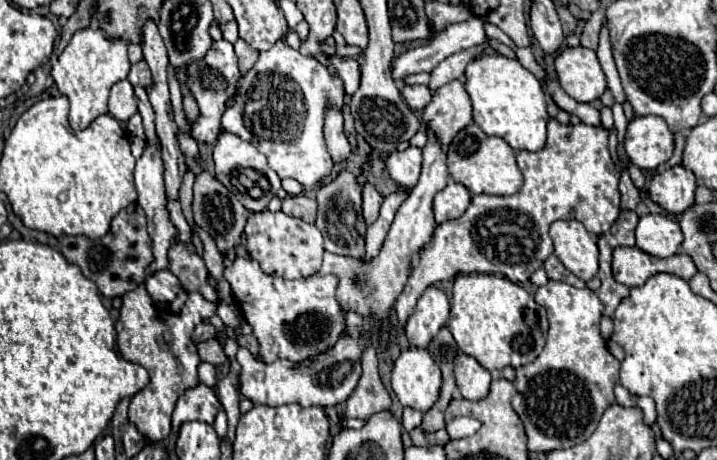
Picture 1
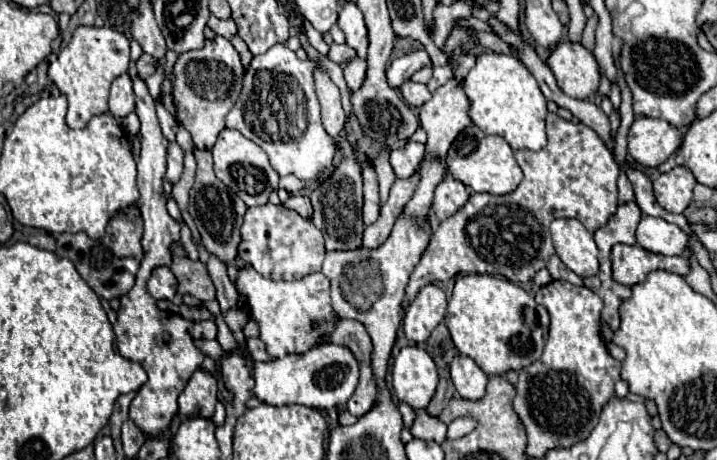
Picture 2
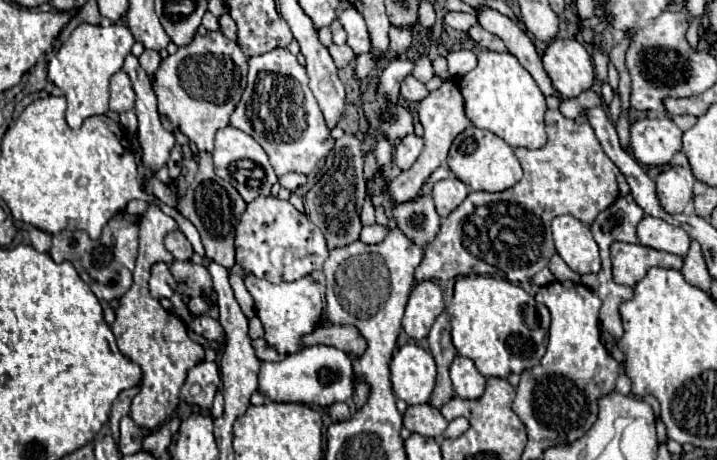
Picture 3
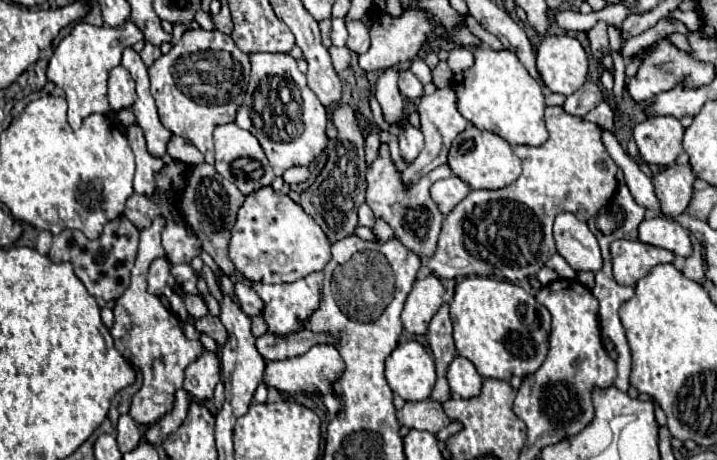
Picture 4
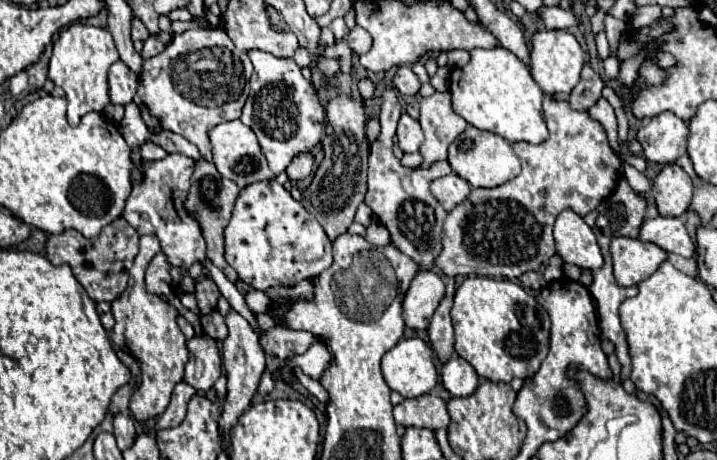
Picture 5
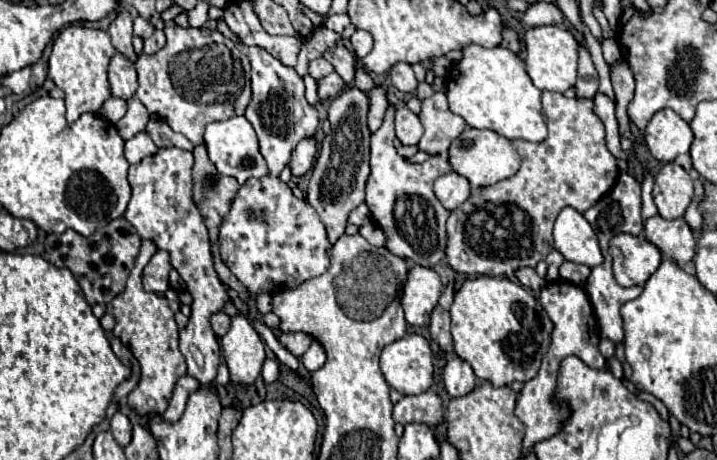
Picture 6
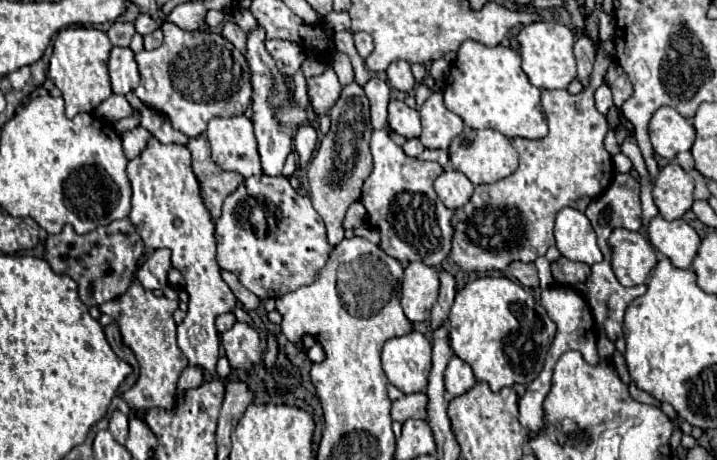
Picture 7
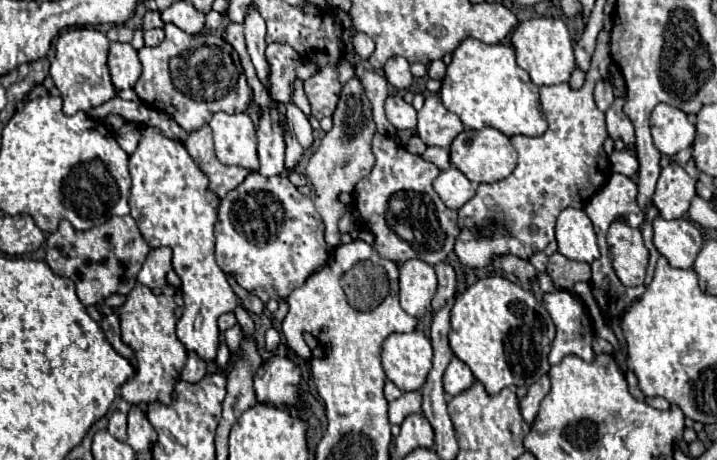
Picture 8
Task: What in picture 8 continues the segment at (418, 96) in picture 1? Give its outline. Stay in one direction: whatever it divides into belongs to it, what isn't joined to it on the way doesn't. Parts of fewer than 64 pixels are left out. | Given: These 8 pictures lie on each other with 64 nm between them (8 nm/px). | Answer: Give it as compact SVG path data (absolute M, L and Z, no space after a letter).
M392 56L386 64L384 64L384 76L388 78L388 82L398 88L398 90L408 90L412 84L412 74L410 74L410 64L408 60L404 60L402 56Z

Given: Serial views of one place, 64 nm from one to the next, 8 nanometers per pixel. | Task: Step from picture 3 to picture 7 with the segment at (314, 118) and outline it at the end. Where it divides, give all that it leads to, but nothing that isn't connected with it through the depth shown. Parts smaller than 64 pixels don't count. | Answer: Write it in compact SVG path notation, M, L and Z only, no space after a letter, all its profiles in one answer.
M256 26L252 32L248 32L248 52L246 52L246 60L248 66L252 70L252 86L254 86L254 104L252 104L252 122L254 122L254 132L256 132L256 140L258 140L258 152L260 152L260 160L262 160L262 170L268 176L280 176L286 156L292 150L292 142L294 142L294 134L298 130L300 124L310 124L308 116L302 108L290 106L288 98L292 92L292 78L282 78L274 60L270 58L270 54L264 48L264 28Z

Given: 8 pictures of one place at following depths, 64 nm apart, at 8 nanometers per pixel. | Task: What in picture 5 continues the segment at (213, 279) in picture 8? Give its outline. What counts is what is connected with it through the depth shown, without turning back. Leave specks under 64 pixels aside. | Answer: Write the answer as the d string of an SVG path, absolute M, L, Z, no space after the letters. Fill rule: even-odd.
M170 152L162 160L148 160L132 170L132 194L126 202L122 218L136 228L140 236L152 234L160 240L162 252L168 256L172 266L188 270L192 264L200 262L204 266L206 260L206 240L202 236L202 228L198 220L186 210L186 196L190 190L190 176L194 172L194 160ZM202 276L202 280L198 280L194 284L196 284L194 296L198 302L198 318L202 318L202 316L216 310L216 304L218 304L222 294L220 294L216 282L212 280L212 276ZM206 332L196 334L186 342L188 348L188 364L184 380L192 384L198 392L206 392L214 386L218 376L222 374L222 358L216 346L216 340L210 338Z

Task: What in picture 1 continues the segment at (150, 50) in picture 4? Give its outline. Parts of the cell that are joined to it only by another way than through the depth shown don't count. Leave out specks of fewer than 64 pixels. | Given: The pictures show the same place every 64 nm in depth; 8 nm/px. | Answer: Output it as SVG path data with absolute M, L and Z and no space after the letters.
M140 60L138 64L132 64L130 74L128 74L128 82L130 82L132 86L140 84L140 86L144 86L144 88L152 82L152 74L148 72L148 64L144 64L144 60Z

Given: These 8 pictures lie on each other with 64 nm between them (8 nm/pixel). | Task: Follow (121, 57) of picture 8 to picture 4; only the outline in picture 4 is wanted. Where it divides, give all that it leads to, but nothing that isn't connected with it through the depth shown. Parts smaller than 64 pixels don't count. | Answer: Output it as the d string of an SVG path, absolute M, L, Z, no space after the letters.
M116 66L110 72L108 78L108 98L112 110L124 110L130 108L136 100L136 84L132 84L132 76L128 76L128 70L124 66Z

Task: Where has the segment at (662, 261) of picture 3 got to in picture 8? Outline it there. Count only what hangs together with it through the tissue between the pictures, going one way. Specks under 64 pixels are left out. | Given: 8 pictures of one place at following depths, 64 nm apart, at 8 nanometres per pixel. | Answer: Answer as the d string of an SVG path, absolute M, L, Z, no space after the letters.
M622 220L610 224L608 234L608 248L612 256L612 266L616 276L624 286L640 286L646 278L648 266L648 250L642 240L640 228L632 228Z

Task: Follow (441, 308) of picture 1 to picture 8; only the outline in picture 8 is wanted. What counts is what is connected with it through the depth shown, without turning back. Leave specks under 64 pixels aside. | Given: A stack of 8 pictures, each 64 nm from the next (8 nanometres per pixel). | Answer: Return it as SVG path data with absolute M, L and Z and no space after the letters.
M418 258L406 260L400 266L400 306L420 318L430 310L430 302L436 294L434 268Z

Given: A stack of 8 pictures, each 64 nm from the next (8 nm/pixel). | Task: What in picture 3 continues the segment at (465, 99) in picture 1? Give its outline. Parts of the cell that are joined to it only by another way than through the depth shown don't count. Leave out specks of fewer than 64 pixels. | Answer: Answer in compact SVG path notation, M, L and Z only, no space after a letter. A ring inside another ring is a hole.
M444 82L438 90L430 92L420 104L418 104L418 114L420 114L420 122L424 126L424 150L418 156L418 160L414 162L414 166L408 172L400 172L398 178L392 180L390 186L390 194L396 202L404 202L416 196L416 192L420 190L420 186L424 184L424 180L442 164L446 164L446 156L448 156L448 148L452 144L452 140L470 124L470 120L464 116L464 108L462 108L462 94L458 90L458 86L454 82ZM378 224L364 226L362 232L360 232L360 240L364 244L378 244L378 242L382 242L386 238L386 234L388 234L388 230L384 226L378 226Z

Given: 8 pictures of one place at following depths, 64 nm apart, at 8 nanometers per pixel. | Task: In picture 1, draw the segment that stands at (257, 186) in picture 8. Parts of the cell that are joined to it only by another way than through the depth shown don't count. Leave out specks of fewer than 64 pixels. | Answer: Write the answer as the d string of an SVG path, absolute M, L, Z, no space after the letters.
M262 210L252 214L246 222L244 236L246 236L248 256L252 256L260 264L262 272L268 272L270 276L284 276L288 280L306 278L316 274L322 266L324 246L320 230L314 224L284 214L282 210L278 212Z

